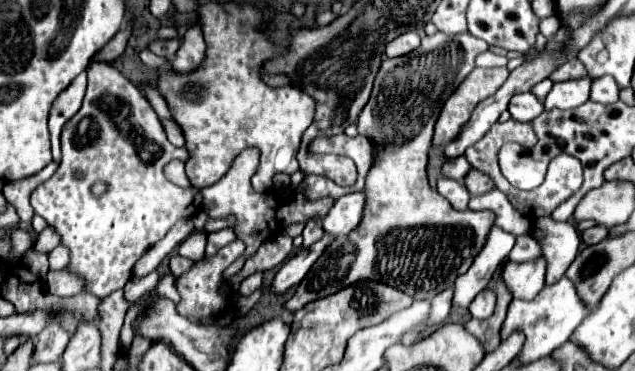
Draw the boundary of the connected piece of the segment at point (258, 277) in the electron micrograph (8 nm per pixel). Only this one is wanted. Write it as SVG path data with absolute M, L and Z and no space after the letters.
M255 272L255 274L251 274L249 278L245 278L243 282L241 282L241 286L239 286L239 294L243 296L251 296L259 286L261 286L261 280L263 280L263 272Z

